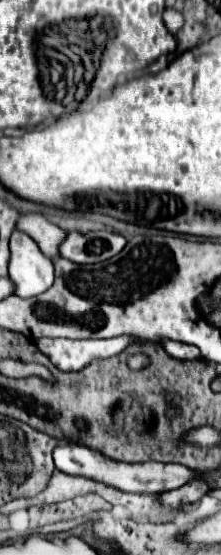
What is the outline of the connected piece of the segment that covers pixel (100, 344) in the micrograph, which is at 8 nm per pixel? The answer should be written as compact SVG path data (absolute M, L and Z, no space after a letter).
M115 337L115 339L89 339L89 341L69 341L69 339L35 339L35 345L55 363L61 371L79 371L95 357L111 357L121 353L129 339L133 337Z

